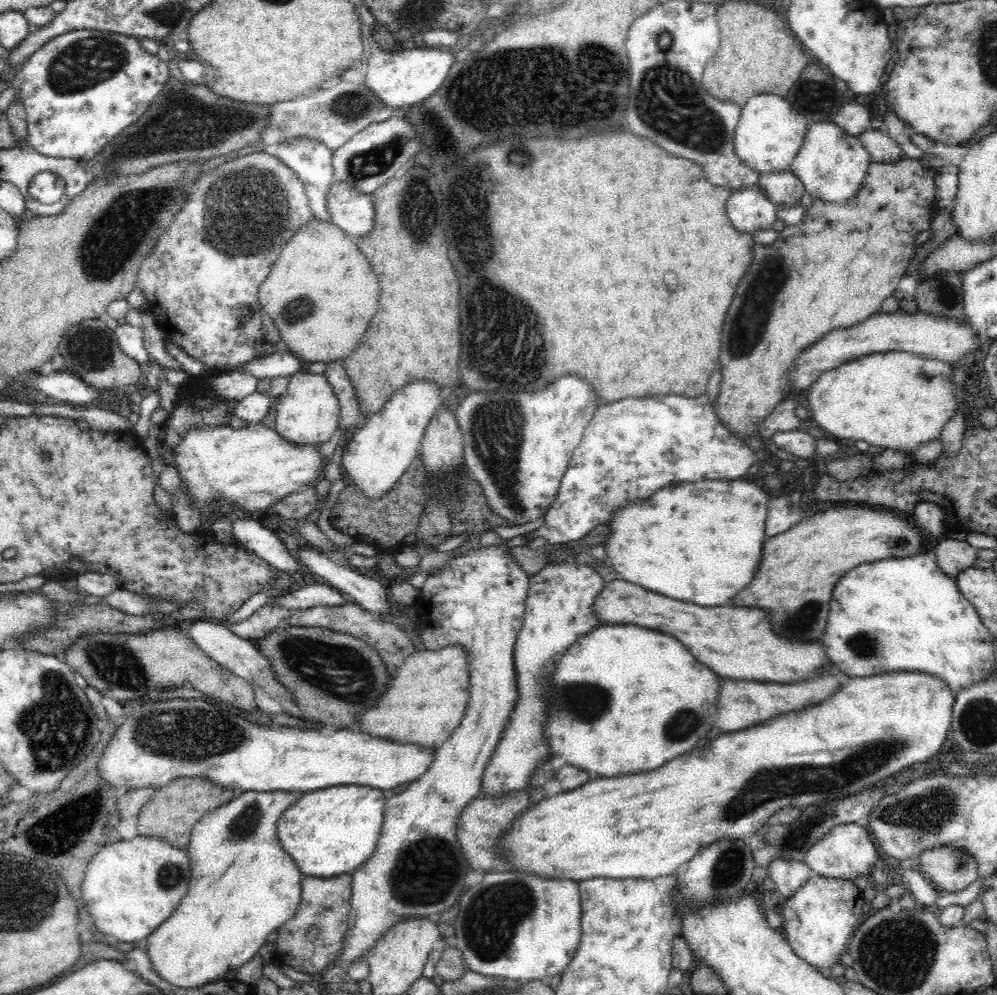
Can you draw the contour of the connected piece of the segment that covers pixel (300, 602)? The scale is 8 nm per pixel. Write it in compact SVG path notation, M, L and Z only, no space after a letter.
M313 583L286 594L278 595L274 601L284 608L307 609L313 606L338 606L346 604L346 596L328 585Z

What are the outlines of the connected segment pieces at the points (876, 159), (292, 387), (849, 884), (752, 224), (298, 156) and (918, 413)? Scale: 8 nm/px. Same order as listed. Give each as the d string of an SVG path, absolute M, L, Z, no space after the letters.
M870 128L861 132L858 139L870 153L872 163L895 163L906 156L901 146L892 140L882 128Z
M298 371L289 377L287 391L277 399L275 429L294 445L322 446L331 439L339 425L339 400L332 385L321 374Z
M812 874L792 896L782 900L780 904L783 908L782 931L792 950L800 959L828 976L828 969L840 963L840 955L847 951L858 916L863 910L862 899L863 890L850 879L826 878L820 874Z
M759 184L734 192L729 196L725 207L732 226L740 233L770 231L779 226L777 206L760 191Z
M296 137L285 143L282 141L276 146L273 146L271 151L273 151L286 166L289 166L303 183L303 188L309 198L312 216L320 221L332 223L329 212L327 211L325 194L328 193L334 181L333 166L331 163L333 152L330 151L324 143L316 139L310 139L310 137Z
M885 352L874 353L858 357L856 361L850 361L838 368L833 368L823 372L818 376L818 380L808 387L806 392L806 400L808 400L808 409L810 409L810 419L816 420L818 426L824 430L832 439L836 438L839 442L854 442L857 440L865 440L869 445L880 446L884 448L892 448L894 450L903 451L913 456L914 451L919 445L928 440L939 440L940 432L946 422L956 413L960 413L962 408L956 409L958 399L955 394L955 385L952 382L952 366L950 363L938 359L928 359L914 354L914 352Z

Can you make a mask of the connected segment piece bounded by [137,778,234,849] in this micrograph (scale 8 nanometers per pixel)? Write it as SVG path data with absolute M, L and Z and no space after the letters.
M178 778L170 786L158 790L154 798L141 809L138 815L137 830L142 836L158 836L166 840L172 848L185 849L190 840L190 830L197 820L200 820L208 811L227 804L233 798L233 790L216 788L210 780Z

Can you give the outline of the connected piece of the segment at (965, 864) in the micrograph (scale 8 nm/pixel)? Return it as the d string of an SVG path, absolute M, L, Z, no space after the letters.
M950 845L924 851L920 854L920 860L916 866L933 886L940 886L946 892L964 890L978 878L978 863L976 863L976 859L972 855L960 851L960 847L952 847Z

